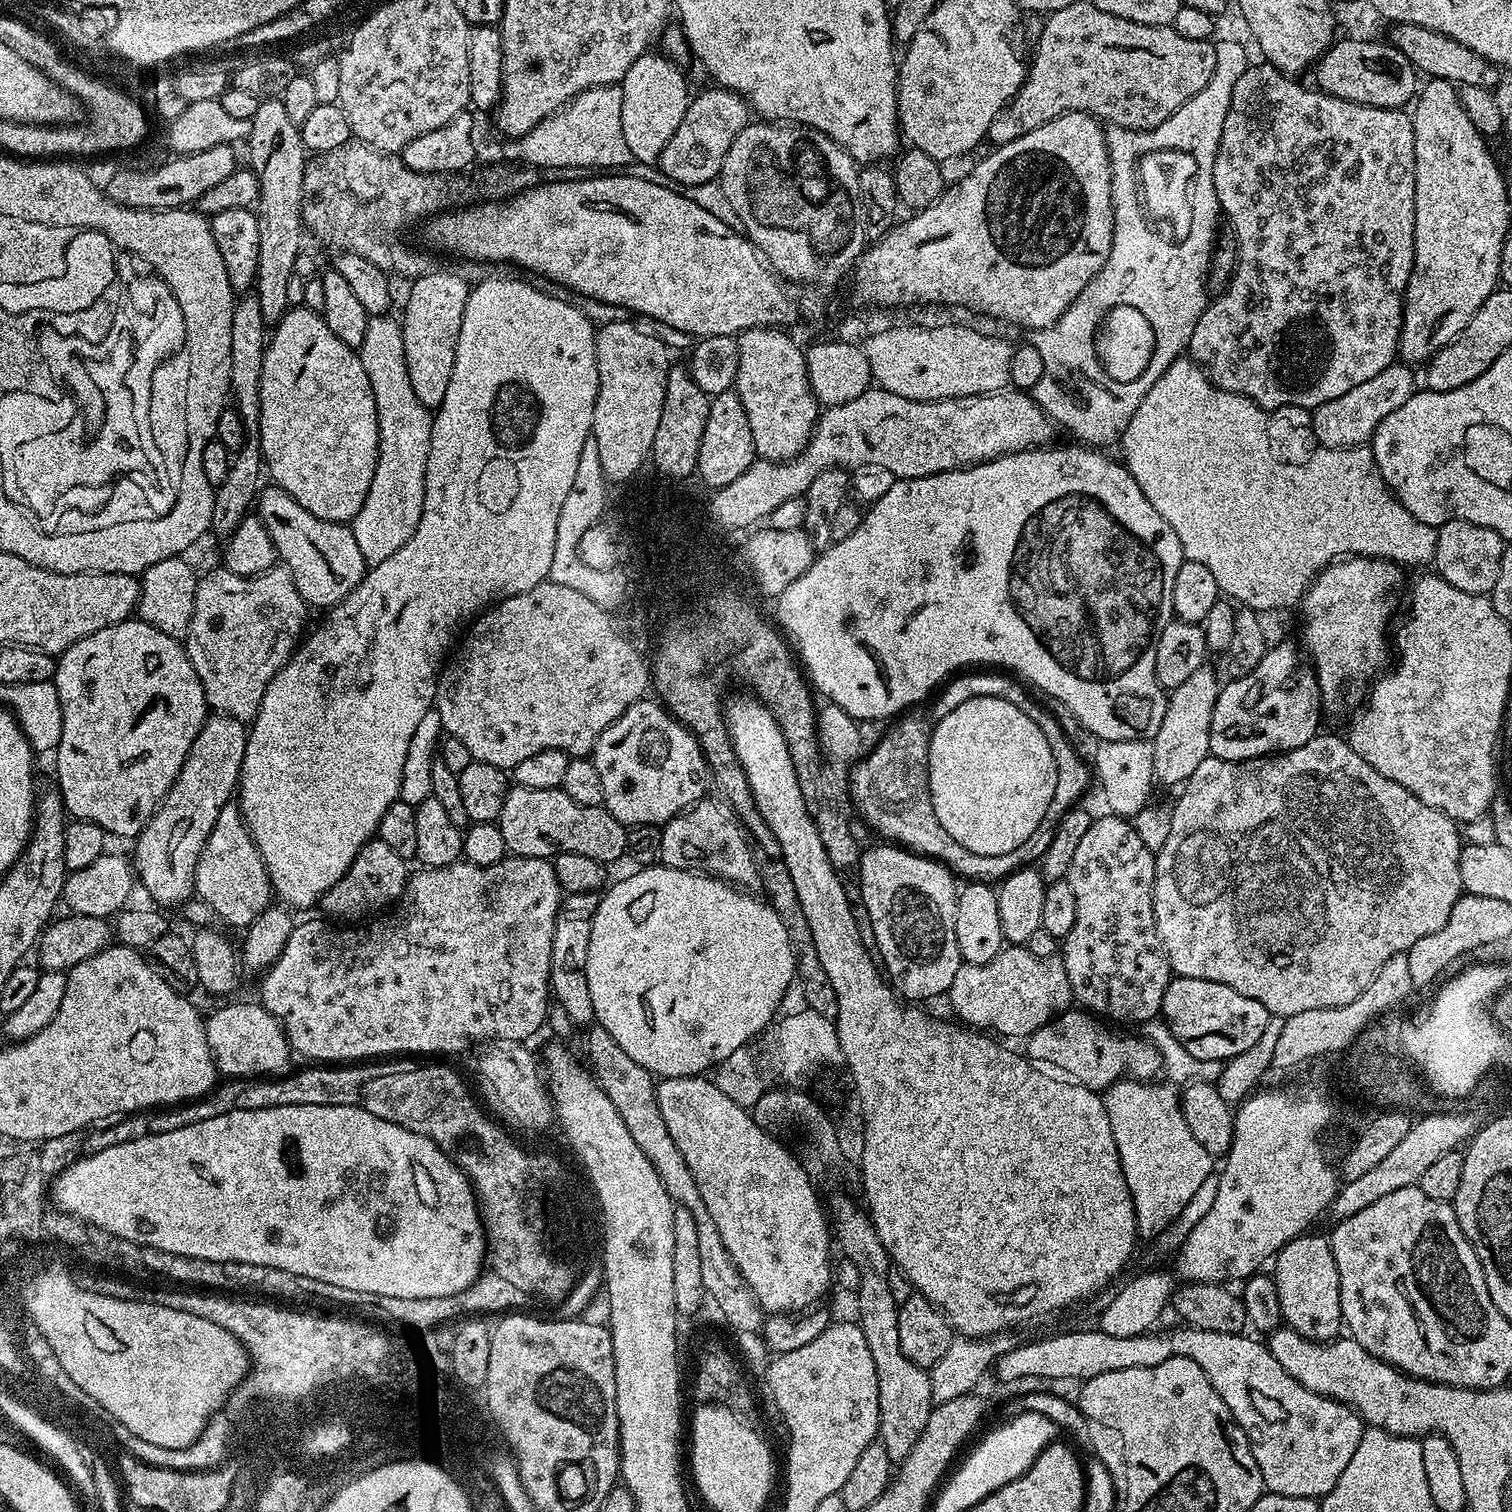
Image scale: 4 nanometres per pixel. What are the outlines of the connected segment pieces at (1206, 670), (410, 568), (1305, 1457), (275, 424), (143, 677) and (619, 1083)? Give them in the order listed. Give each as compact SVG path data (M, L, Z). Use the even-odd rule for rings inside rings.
M1205 666L1194 670L1182 686L1171 689L1166 706L1166 718L1162 718L1162 726L1158 726L1158 734L1155 740L1151 741L1152 753L1154 754L1154 774L1159 783L1183 785L1185 780L1198 770L1198 765L1210 755L1208 751L1208 723L1212 717L1212 708L1216 705L1216 699L1222 687L1221 681L1216 681L1216 676L1210 670L1211 667Z
M484 278L469 291L466 314L462 314L462 330L458 334L458 350L454 354L454 374L450 374L446 398L435 409L432 418L430 454L426 458L424 479L424 509L410 542L406 542L402 550L394 550L394 554L390 554L386 562L371 565L353 592L342 602L327 609L325 616L328 617L313 632L311 629L303 637L302 643L290 659L266 686L266 694L262 694L256 719L251 721L248 728L246 754L242 758L238 785L238 807L248 833L252 835L252 841L258 846L260 857L268 868L268 881L272 884L273 893L277 897L281 896L285 900L281 901L289 909L316 908L321 903L324 892L330 890L350 870L351 863L364 844L377 835L382 814L386 814L388 807L400 799L406 750L410 750L410 738L414 738L418 722L422 722L427 712L433 711L436 682L440 678L442 661L449 655L457 639L456 627L463 620L471 621L489 606L514 594L534 590L534 586L549 579L562 502L574 483L582 444L592 430L592 415L598 398L596 334L597 329L593 323L575 305L536 290L527 279Z
M1187 1326L1172 1328L1169 1332L1151 1330L1144 1335L1132 1338L1115 1337L1099 1330L1093 1332L1060 1332L1057 1336L1048 1336L1045 1340L1032 1340L1029 1344L1017 1343L1006 1354L996 1359L994 1376L1006 1383L1015 1380L1028 1380L1031 1376L1041 1376L1044 1380L1076 1380L1083 1382L1110 1370L1123 1368L1145 1368L1158 1366L1158 1362L1166 1362L1172 1356L1189 1356L1210 1378L1210 1386L1218 1390L1222 1402L1230 1410L1230 1414L1238 1422L1238 1426L1248 1435L1252 1444L1252 1453L1258 1462L1258 1470L1262 1470L1265 1489L1273 1496L1289 1496L1290 1498L1306 1498L1316 1500L1322 1498L1330 1490L1334 1490L1334 1482L1342 1478L1342 1470L1346 1470L1350 1458L1354 1458L1354 1450L1358 1450L1358 1442L1362 1442L1365 1423L1356 1409L1331 1400L1329 1396L1319 1392L1306 1390L1282 1366L1278 1366L1278 1358L1270 1351L1267 1343L1251 1340L1248 1334L1218 1334L1214 1330L1198 1330Z
M308 306L289 307L285 315L275 323L267 337L261 370L260 402L261 454L263 463L266 465L267 475L268 472L272 475L271 483L275 487L286 490L286 494L290 494L290 498L294 498L294 502L306 506L306 510L310 510L310 514L314 514L318 518L351 522L356 517L356 512L362 510L364 496L370 490L372 469L378 462L378 442L380 441L378 418L375 416L374 390L370 390L370 378L366 378L366 370L362 370L362 362L357 349L346 346L346 342L342 342L342 338L335 336L334 330L330 330L330 326L326 326L323 315L319 311L311 312Z
M129 618L106 626L78 642L74 642L64 652L59 653L54 683L62 708L62 736L54 751L57 784L55 787L64 803L65 813L72 820L94 822L109 837L135 838L139 836L140 831L148 825L150 818L156 813L156 807L164 801L164 796L170 790L172 783L178 778L178 774L182 770L182 762L186 762L186 754L190 750L194 738L198 738L205 720L210 715L210 709L202 690L202 682L190 662L187 647L181 641L170 638L170 634L162 634L162 630L150 626L146 620Z
M593 1023L587 1032L588 1041L585 1042L584 1048L588 1051L587 1063L590 1065L590 1071L606 1098L614 1102L614 1110L618 1112L622 1122L626 1122L630 1138L638 1142L639 1149L647 1152L665 1147L670 1138L670 1130L666 1130L662 1110L658 1110L657 1081L652 1073L638 1066L638 1062L634 1062L634 1058L630 1058L630 1054L626 1054L626 1050L622 1050L622 1046L614 1042L614 1038L610 1038L610 1030L606 1030L601 1024Z

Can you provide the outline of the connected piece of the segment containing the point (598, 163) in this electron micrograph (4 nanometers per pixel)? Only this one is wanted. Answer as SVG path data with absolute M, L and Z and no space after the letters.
M604 85L582 91L555 114L547 116L534 129L518 139L511 139L505 150L510 162L520 162L540 170L544 168L588 168L584 170L612 170L614 166L624 168L633 161L632 154L622 132L622 92L619 85Z

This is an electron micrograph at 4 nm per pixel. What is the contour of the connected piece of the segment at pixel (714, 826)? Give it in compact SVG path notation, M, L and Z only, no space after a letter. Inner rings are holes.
M702 799L663 825L660 834L660 860L670 868L714 876L741 889L752 890L760 880L753 841L744 831L743 824L728 801L715 799Z

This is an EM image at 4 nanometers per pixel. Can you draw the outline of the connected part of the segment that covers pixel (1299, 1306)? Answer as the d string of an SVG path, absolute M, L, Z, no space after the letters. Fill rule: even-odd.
M1312 1235L1295 1236L1282 1251L1276 1253L1274 1275L1278 1302L1282 1302L1283 1323L1287 1327L1308 1340L1332 1342L1342 1332L1338 1262L1334 1262L1331 1239L1327 1235Z

